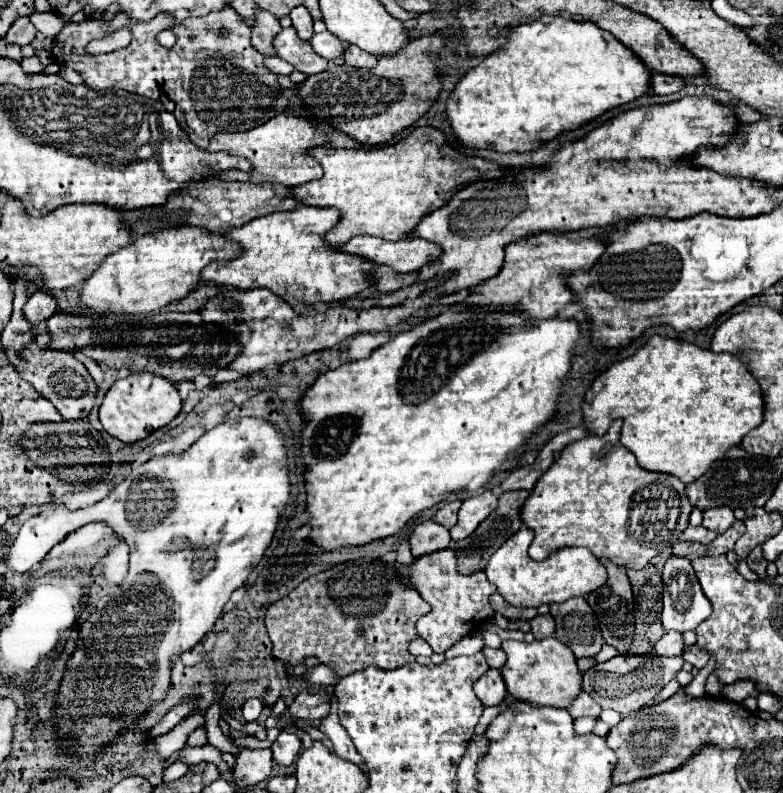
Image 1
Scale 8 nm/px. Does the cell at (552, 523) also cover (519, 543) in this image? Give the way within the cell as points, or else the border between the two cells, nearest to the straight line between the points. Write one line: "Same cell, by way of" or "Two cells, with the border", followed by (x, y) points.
Two cells, with the border (524, 524), (534, 531), (534, 539), (528, 550), (529, 555), (534, 560), (542, 561), (554, 550), (566, 546), (586, 547), (599, 560)

